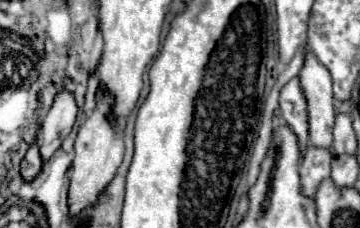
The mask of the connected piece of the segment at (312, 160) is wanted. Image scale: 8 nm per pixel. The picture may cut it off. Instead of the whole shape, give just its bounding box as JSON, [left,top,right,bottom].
[299,148,333,198]

